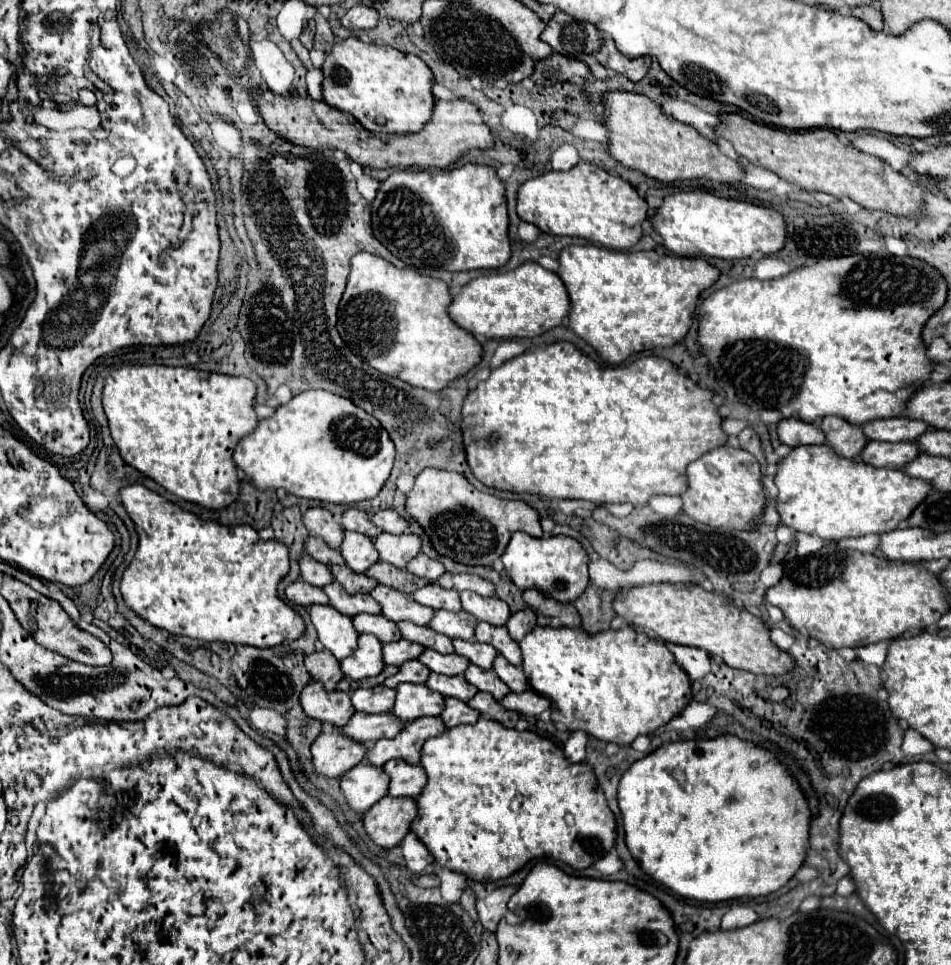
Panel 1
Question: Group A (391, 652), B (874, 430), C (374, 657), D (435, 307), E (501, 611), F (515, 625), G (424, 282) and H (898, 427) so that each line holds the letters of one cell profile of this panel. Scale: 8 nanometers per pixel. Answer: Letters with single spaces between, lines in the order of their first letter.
A
B H
C
D G
E
F

